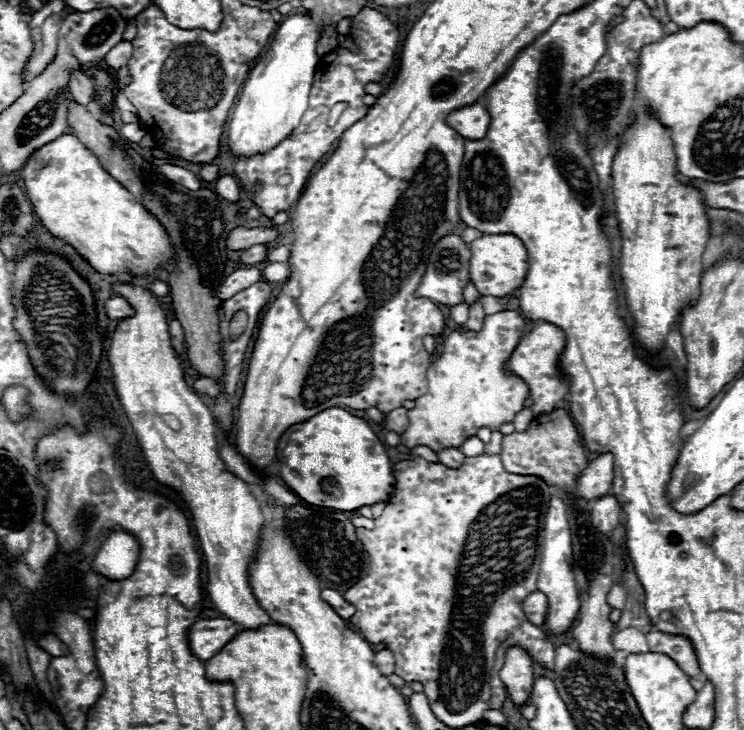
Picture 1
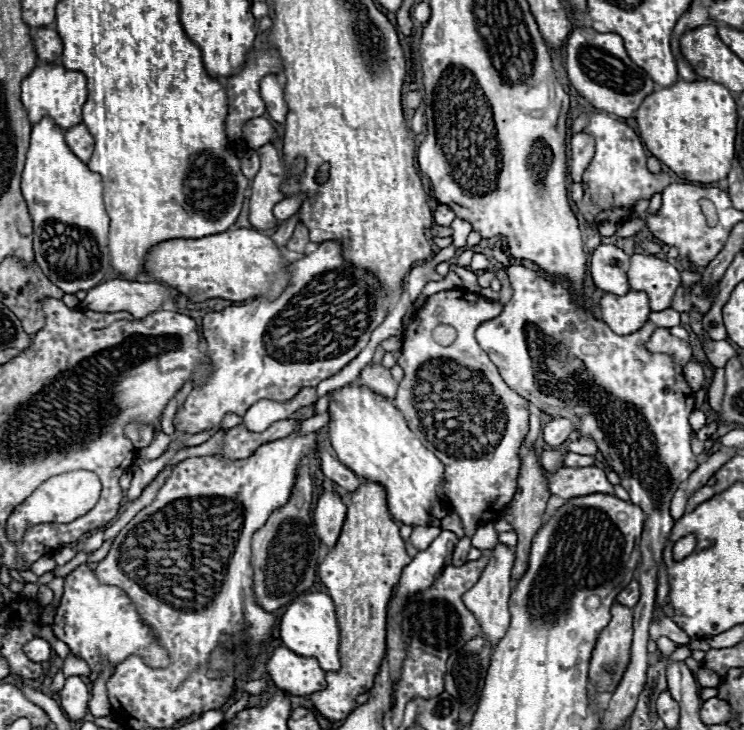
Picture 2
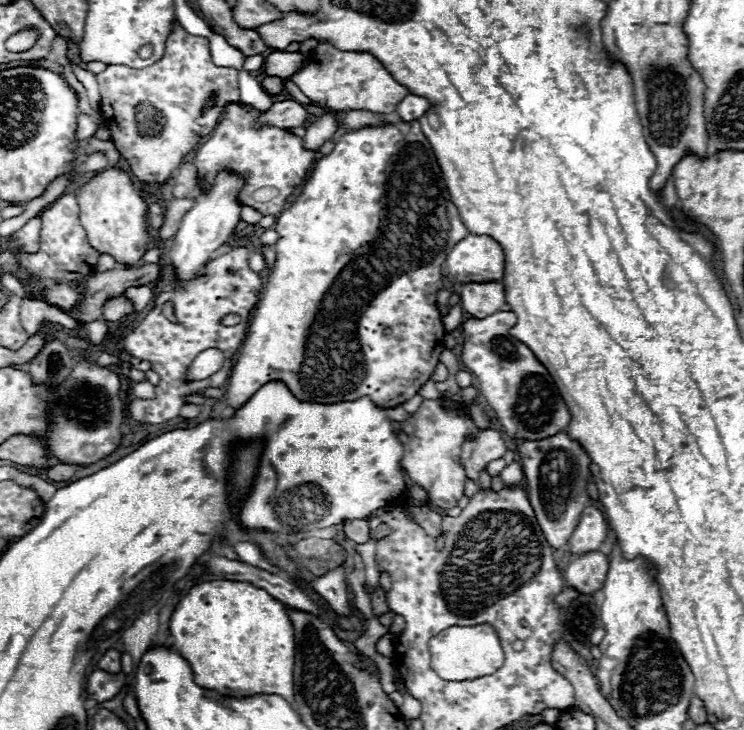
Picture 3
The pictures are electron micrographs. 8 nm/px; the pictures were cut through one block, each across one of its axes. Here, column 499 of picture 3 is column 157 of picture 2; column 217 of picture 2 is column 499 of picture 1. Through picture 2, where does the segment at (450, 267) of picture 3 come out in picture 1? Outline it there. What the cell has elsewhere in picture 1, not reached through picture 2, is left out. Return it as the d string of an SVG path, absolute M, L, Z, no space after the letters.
M490 234L490 236L480 236L470 244L470 282L478 288L482 296L496 296L504 298L512 294L526 276L528 270L528 254L520 238L514 234Z

